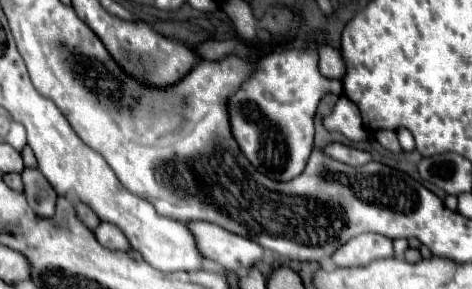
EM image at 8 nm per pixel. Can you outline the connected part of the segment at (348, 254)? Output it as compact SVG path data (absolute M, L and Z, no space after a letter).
M362 233L342 245L332 255L332 261L336 267L364 267L376 259L388 257L394 257L392 239L378 233Z

